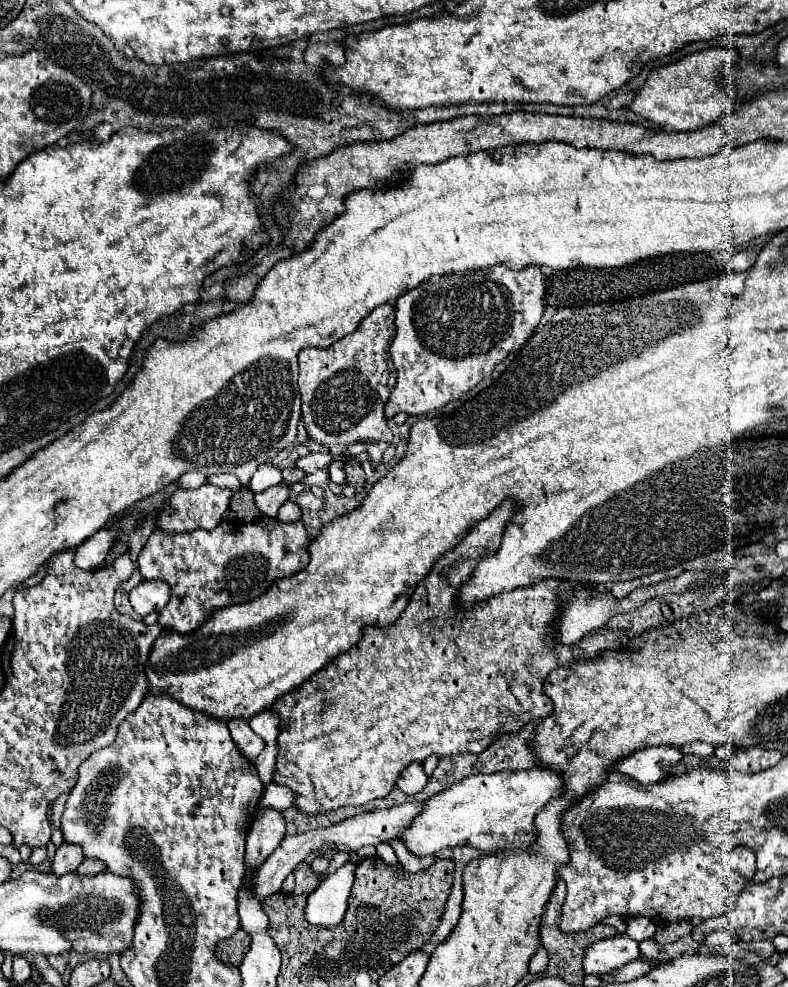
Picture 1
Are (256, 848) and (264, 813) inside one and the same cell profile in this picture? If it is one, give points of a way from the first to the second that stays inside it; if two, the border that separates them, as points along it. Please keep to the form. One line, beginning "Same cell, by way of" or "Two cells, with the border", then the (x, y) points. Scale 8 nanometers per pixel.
Same cell, by way of (255, 843)

